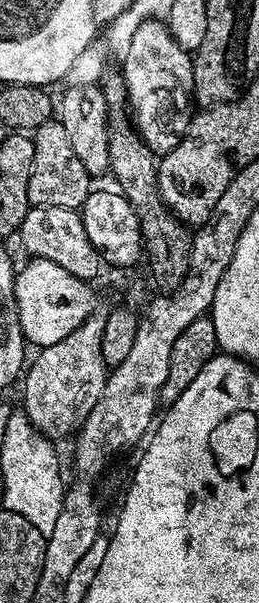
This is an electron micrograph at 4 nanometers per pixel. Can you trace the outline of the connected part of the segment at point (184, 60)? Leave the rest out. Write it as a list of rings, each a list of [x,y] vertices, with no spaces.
[[[150,19],[136,30],[130,42],[130,49],[127,50],[122,62],[122,74],[128,94],[127,110],[130,112],[136,132],[157,157],[164,156],[167,151],[180,144],[188,132],[188,124],[192,121],[194,114],[192,60],[193,56],[184,51],[182,45],[178,45],[178,41],[168,32],[167,22]]]

